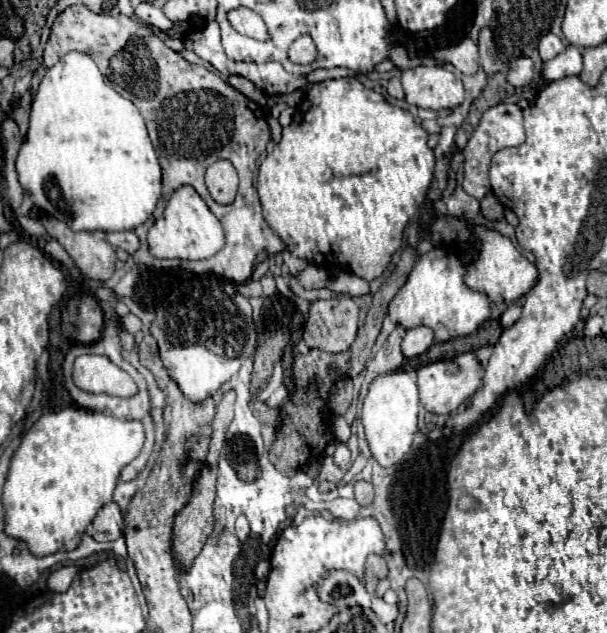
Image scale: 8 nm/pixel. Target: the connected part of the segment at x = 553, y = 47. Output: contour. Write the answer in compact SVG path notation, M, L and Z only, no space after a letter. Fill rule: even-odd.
M553 33L545 35L545 37L541 39L541 43L539 43L539 55L541 55L543 61L549 61L549 59L557 57L563 49L565 49L563 41L561 41L557 35L553 35Z

